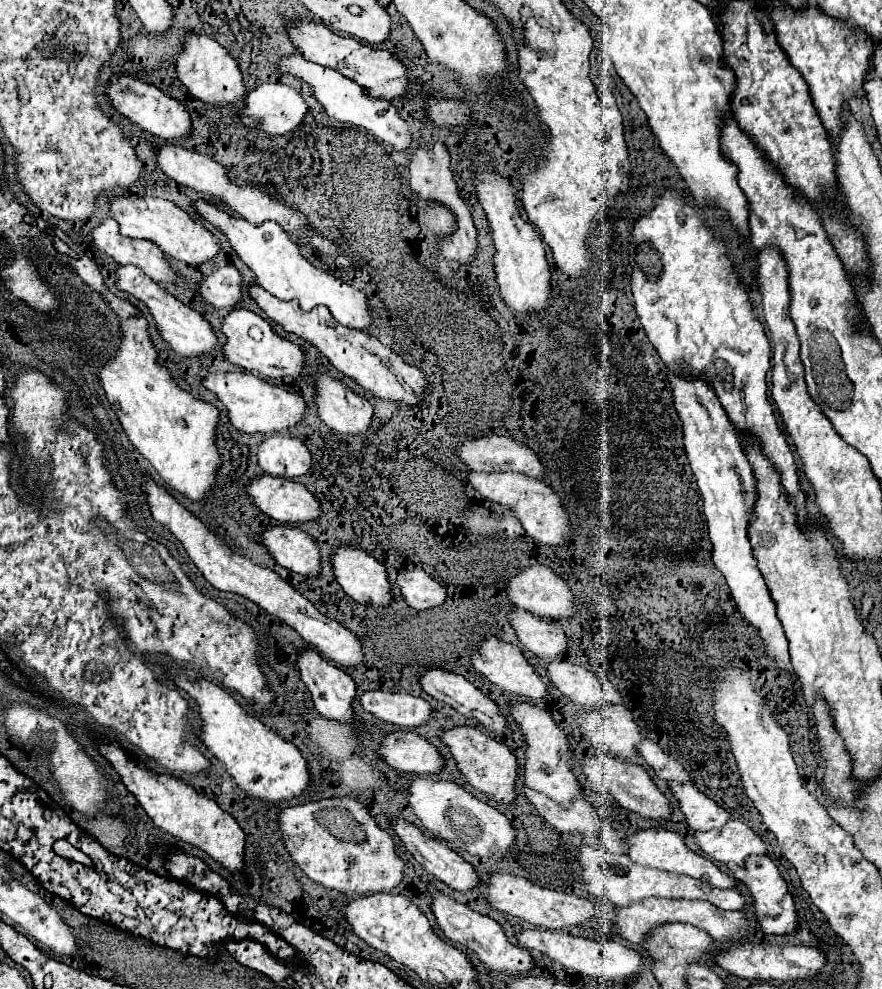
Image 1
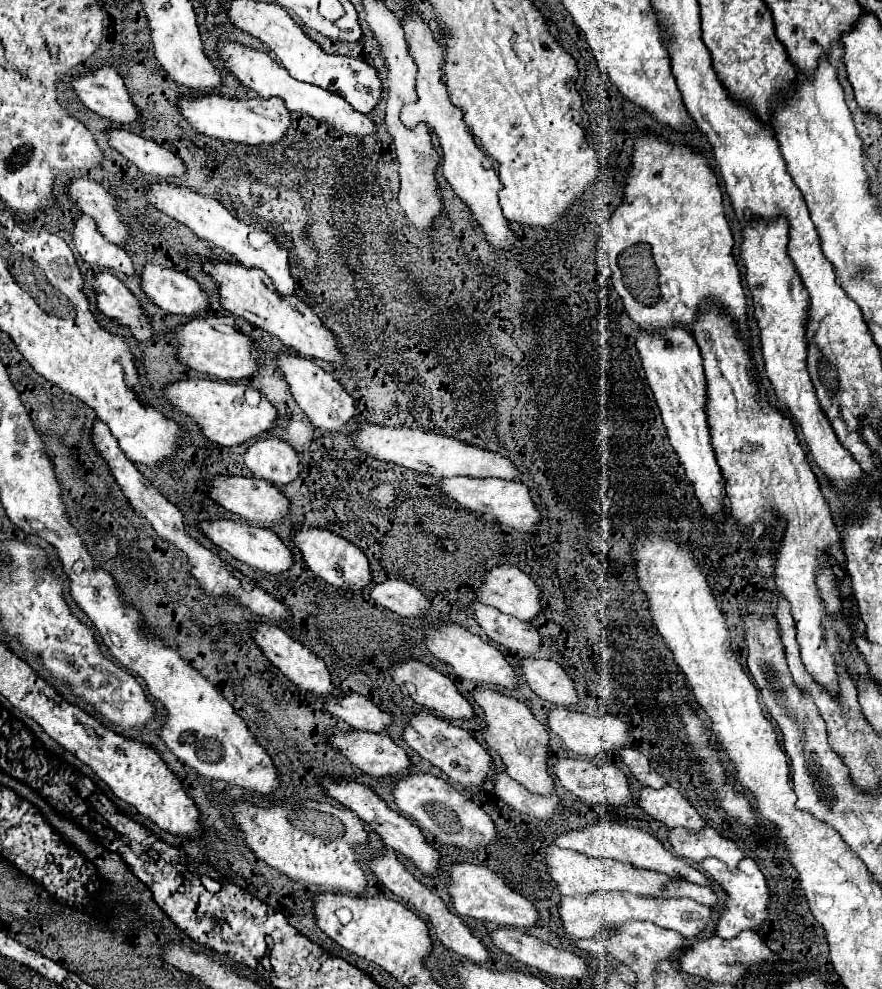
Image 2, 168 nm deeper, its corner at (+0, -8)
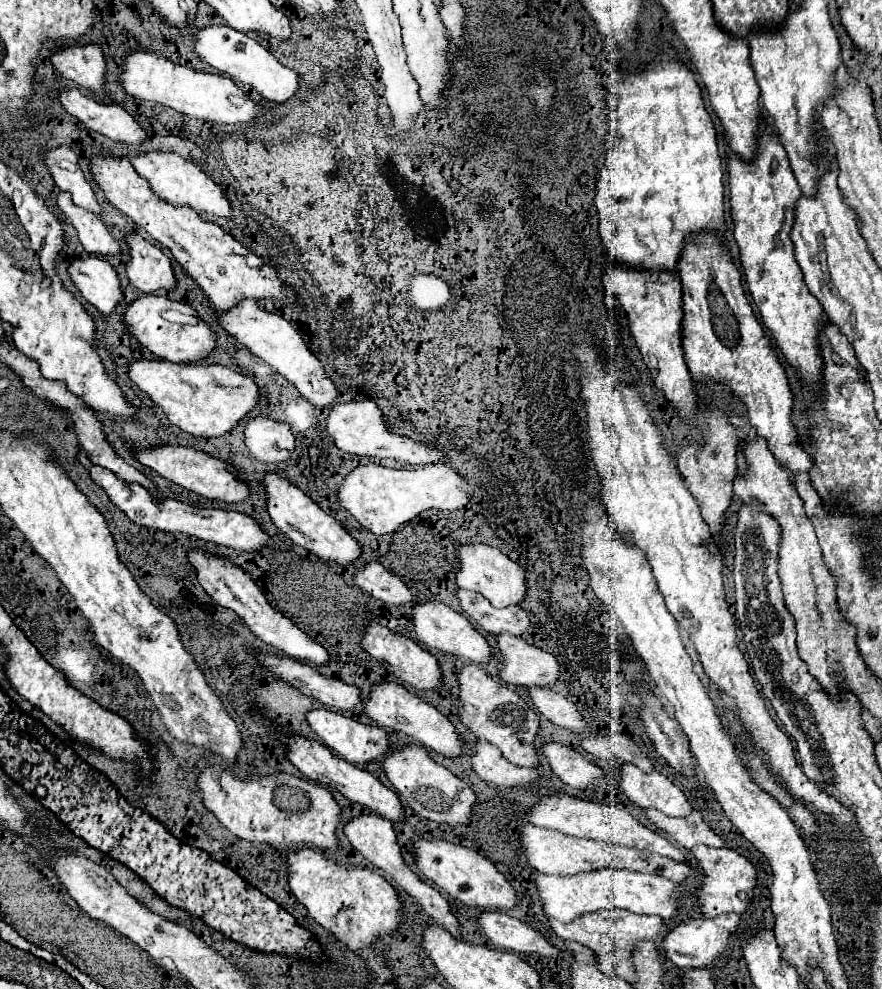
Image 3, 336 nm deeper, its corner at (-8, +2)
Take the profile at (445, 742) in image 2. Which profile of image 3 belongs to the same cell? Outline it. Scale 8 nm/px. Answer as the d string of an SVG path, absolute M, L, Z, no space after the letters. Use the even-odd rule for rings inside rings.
M395 683L375 685L371 689L369 701L365 703L365 713L373 721L377 721L379 727L389 727L389 729L395 729L395 731L403 731L413 741L417 741L419 745L423 745L427 749L433 749L439 755L455 759L455 757L461 757L465 753L467 743L457 733L453 721L449 717L445 717L441 711L437 711L431 703L419 699L413 691L405 689L403 685L395 685Z

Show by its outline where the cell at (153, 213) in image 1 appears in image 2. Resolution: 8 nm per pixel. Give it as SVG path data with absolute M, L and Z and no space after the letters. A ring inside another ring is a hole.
M83 177L71 179L67 183L67 197L79 207L81 213L95 219L97 231L111 243L121 245L129 237L129 229L117 215L117 199L99 183Z

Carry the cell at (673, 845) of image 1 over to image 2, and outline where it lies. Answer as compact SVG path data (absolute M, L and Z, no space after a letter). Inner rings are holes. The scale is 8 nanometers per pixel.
M601 821L601 823L595 823L595 825L583 827L583 829L571 829L567 833L561 833L559 837L555 837L553 843L557 847L571 849L571 851L577 851L577 853L583 853L583 855L589 855L589 857L605 857L605 859L625 861L625 863L637 865L641 869L653 869L653 871L661 871L661 873L671 875L671 877L687 879L687 881L697 883L697 885L709 885L705 875L701 875L693 865L685 863L683 859L679 859L671 851L667 851L661 845L661 841L657 841L651 833L647 833L643 829L637 829L637 827L623 825L623 823Z

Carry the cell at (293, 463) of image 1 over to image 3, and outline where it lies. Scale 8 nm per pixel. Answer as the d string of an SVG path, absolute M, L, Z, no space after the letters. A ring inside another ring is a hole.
M253 417L245 427L245 445L261 463L287 461L295 451L295 437L287 423Z

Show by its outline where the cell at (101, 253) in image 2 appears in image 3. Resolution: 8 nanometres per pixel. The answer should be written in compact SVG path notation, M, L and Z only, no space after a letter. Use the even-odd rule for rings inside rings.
M59 193L57 203L59 203L61 211L69 217L73 227L77 229L79 241L83 243L83 249L87 253L99 255L99 257L121 255L119 243L113 239L111 231L103 225L103 221L95 213L77 207L69 193Z

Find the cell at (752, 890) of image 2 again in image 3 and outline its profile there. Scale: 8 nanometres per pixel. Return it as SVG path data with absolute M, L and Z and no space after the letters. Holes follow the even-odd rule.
M697 845L691 851L705 873L705 879L697 893L703 915L705 917L717 917L721 913L743 915L747 911L747 903L751 901L753 889L757 885L757 869L749 861L749 857L745 857L733 849L717 849L717 847L705 847L705 845Z

